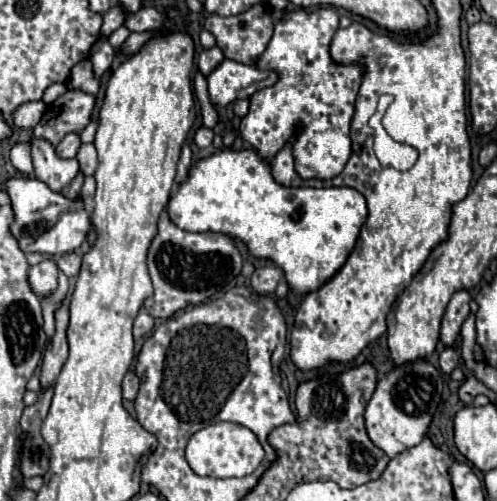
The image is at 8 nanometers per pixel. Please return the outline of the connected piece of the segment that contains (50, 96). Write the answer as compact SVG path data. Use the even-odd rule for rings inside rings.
M54 82L54 84L50 84L46 90L44 90L44 96L42 96L42 102L46 102L46 104L50 104L50 102L54 102L58 96L62 96L64 92L66 92L68 88L66 88L66 84L60 84L60 82Z

